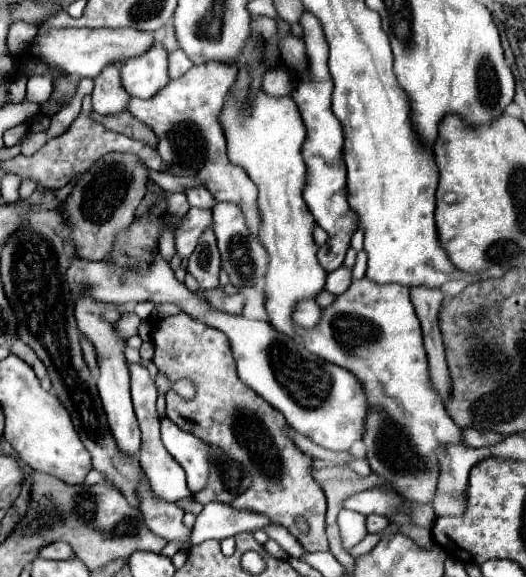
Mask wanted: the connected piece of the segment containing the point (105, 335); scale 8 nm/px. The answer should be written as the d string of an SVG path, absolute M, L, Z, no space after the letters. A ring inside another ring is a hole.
M77 297L77 309L75 309L75 317L77 317L77 325L79 331L93 341L97 355L99 355L99 379L97 379L97 389L99 389L99 397L103 401L103 409L107 415L107 423L111 429L111 435L117 443L117 449L121 449L121 453L135 457L139 453L141 447L141 429L137 425L137 417L133 413L133 405L131 405L131 395L129 395L129 369L127 369L127 359L123 355L123 343L115 331L113 323L107 323L101 319L101 303L93 301L91 297Z

